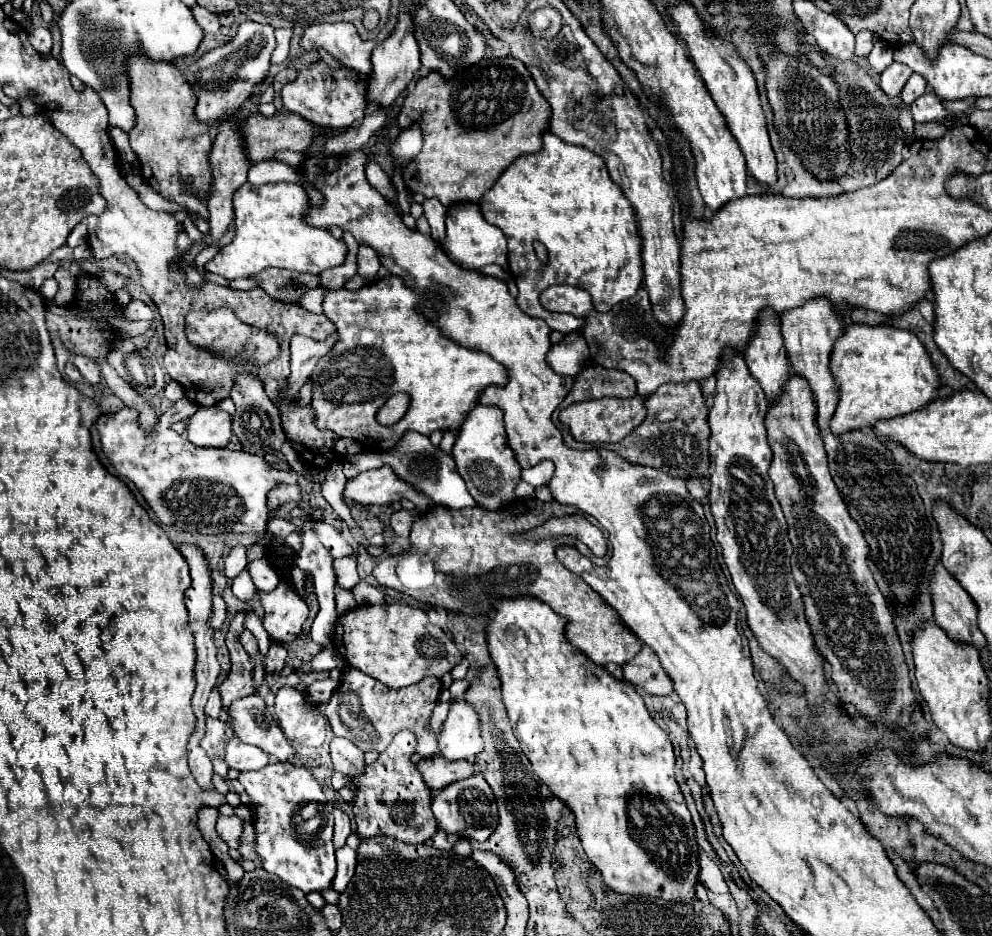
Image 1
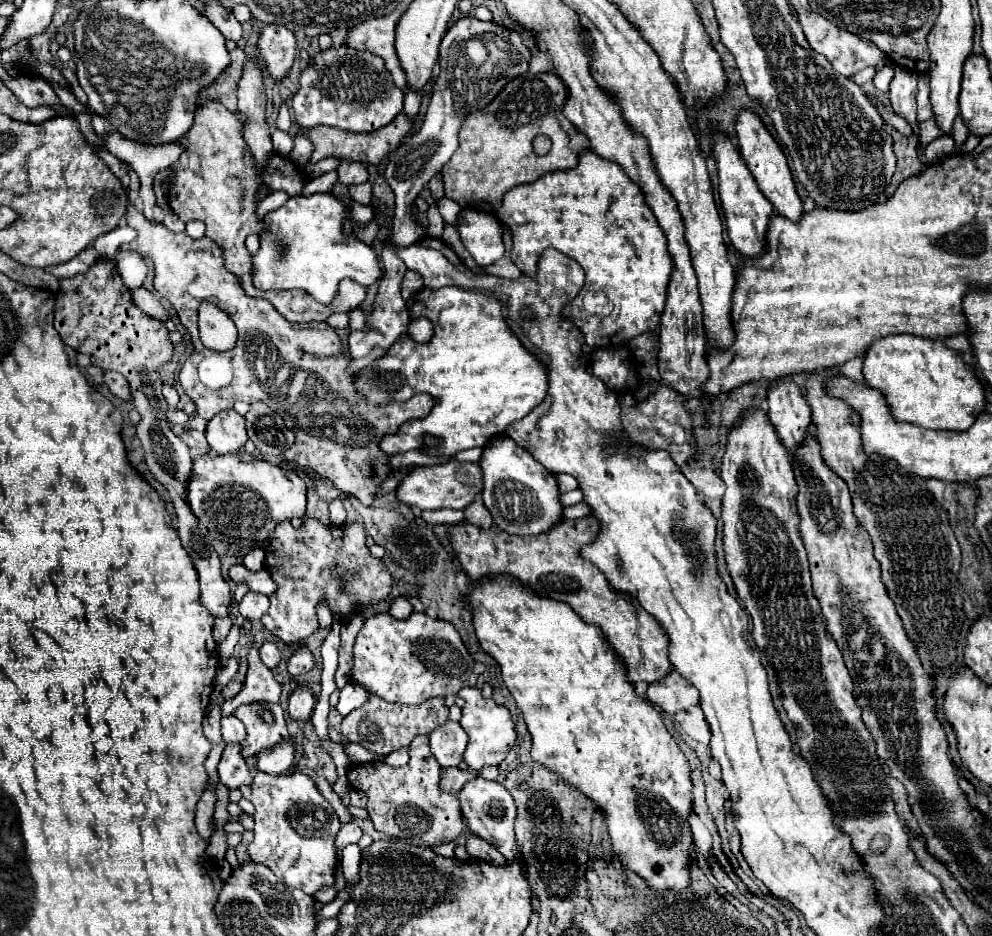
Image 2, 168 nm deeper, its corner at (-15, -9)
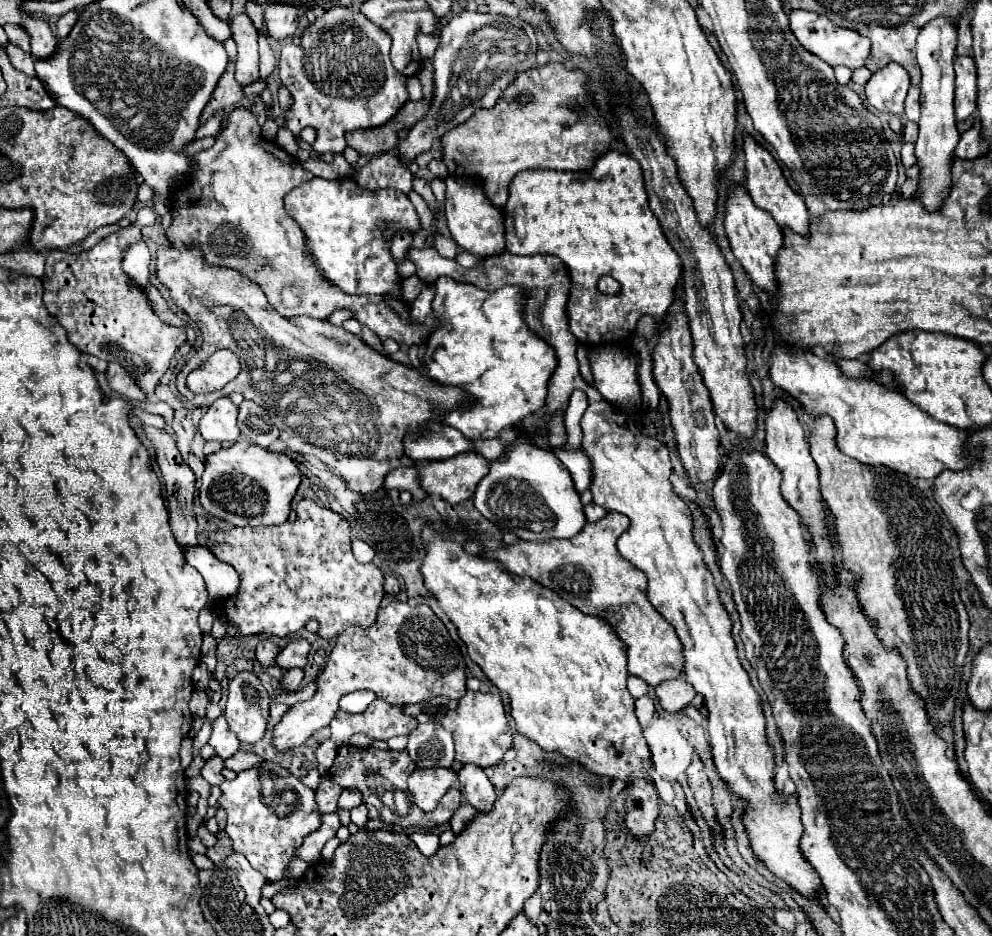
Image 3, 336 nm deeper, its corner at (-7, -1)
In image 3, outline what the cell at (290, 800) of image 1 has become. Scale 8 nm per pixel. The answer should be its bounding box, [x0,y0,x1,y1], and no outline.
[218,760,320,880]

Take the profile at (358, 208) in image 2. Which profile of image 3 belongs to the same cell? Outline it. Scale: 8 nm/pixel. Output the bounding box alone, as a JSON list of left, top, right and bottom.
[286,178,420,298]

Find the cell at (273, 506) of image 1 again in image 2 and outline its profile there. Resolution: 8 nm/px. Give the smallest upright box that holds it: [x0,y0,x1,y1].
[262,518,392,644]

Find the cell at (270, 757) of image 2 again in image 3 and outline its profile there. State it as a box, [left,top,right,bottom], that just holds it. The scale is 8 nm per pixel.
[272,600,466,750]

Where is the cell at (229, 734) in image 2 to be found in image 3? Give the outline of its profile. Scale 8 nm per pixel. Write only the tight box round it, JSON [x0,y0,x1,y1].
[208,716,240,760]

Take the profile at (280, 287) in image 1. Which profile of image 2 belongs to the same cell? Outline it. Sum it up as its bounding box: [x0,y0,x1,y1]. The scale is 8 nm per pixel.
[168,100,366,322]

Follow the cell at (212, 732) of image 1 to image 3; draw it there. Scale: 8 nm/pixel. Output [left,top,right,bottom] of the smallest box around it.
[202,756,224,786]

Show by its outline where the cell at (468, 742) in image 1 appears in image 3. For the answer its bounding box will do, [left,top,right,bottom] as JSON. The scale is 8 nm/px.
[430,692,512,768]

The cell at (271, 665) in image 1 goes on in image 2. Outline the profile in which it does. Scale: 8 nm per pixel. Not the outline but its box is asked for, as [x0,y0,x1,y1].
[288,648,314,678]

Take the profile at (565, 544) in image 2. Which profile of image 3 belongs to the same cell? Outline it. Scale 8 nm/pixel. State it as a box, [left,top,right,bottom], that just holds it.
[488,512,682,686]

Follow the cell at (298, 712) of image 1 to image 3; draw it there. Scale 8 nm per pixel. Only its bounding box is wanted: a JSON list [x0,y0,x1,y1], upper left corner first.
[280,668,304,692]

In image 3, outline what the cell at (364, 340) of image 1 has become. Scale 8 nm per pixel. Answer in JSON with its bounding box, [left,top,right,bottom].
[424,278,556,442]

